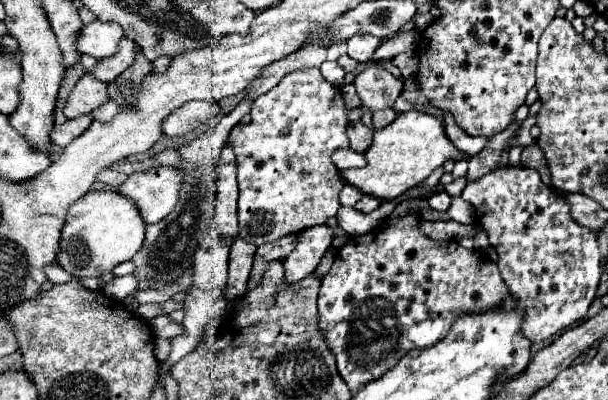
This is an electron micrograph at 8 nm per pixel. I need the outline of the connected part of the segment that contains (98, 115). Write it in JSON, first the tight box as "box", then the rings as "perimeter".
{"box":[92,101,118,123],"perimeter":[[[108,101],[106,105],[102,105],[102,109],[96,109],[92,113],[94,121],[102,121],[102,123],[110,123],[118,113],[118,105],[114,105],[114,101]]]}

